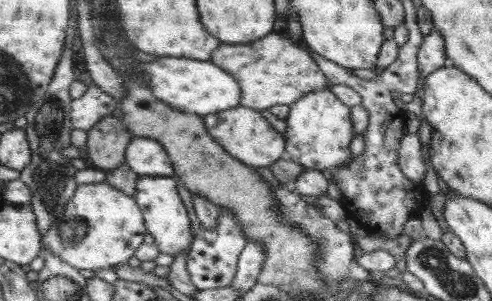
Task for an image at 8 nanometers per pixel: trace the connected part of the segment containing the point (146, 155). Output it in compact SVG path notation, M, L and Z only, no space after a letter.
M133 137L128 146L128 167L139 176L175 175L175 165L169 159L167 149L160 140L148 137Z

